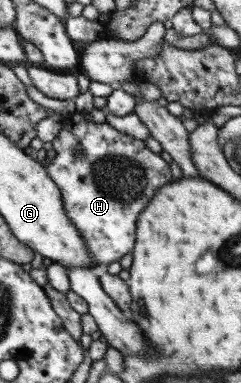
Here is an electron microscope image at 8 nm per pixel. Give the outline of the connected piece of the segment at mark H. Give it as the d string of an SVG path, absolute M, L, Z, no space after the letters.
M81 112L64 116L62 123L60 134L52 142L54 148L44 165L52 181L60 188L66 215L85 239L94 267L102 270L132 251L138 213L150 203L158 188L172 181L170 165L159 154L152 153L143 141L118 132L109 123L85 119Z

